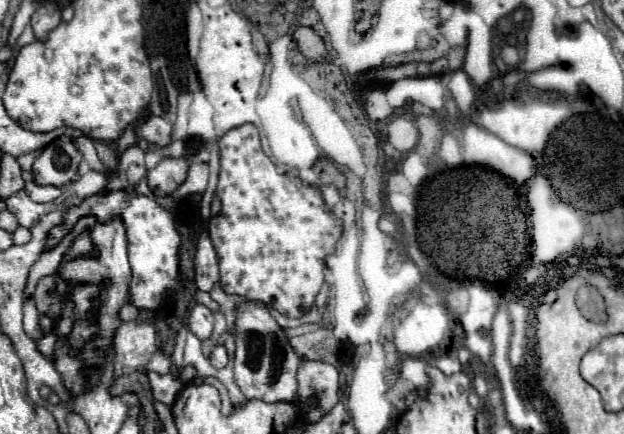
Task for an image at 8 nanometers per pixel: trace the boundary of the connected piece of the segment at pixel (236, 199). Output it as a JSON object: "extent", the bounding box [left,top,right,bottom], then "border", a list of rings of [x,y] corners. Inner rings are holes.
{"extent":[210,123,342,317],"border":[[[252,123],[248,125],[242,125],[240,129],[232,129],[228,131],[220,141],[220,177],[218,177],[218,187],[216,187],[216,195],[220,197],[222,201],[222,211],[218,217],[210,219],[210,237],[212,237],[212,243],[216,247],[216,253],[218,253],[218,263],[220,263],[220,285],[228,291],[228,293],[234,293],[234,295],[240,295],[240,297],[248,297],[248,299],[256,299],[256,301],[264,301],[268,307],[280,311],[282,315],[288,315],[288,317],[302,317],[312,305],[314,305],[314,299],[324,283],[322,279],[322,271],[324,271],[324,259],[334,251],[336,247],[336,241],[340,239],[342,235],[342,223],[328,211],[324,211],[324,199],[322,199],[322,193],[316,189],[316,187],[310,187],[310,185],[302,185],[302,181],[298,177],[290,177],[290,175],[280,175],[276,171],[276,165],[264,155],[258,139],[256,139],[256,127]]]}

